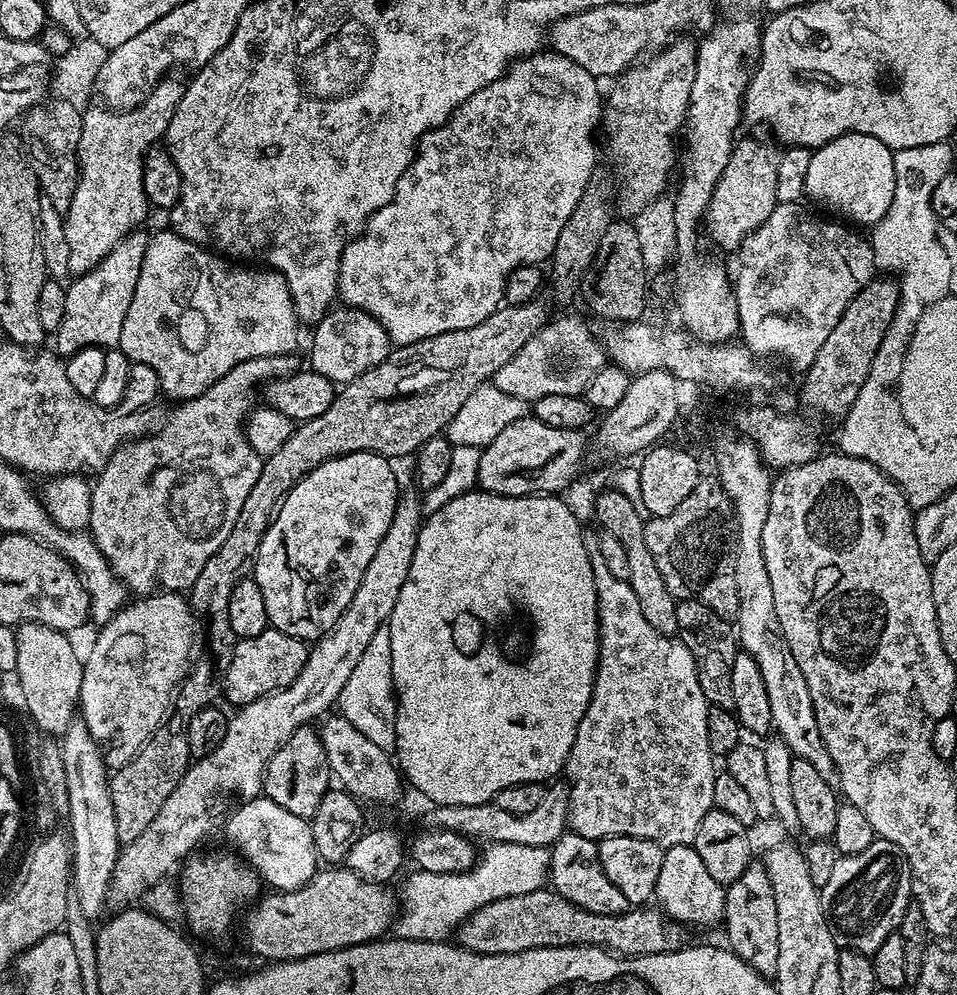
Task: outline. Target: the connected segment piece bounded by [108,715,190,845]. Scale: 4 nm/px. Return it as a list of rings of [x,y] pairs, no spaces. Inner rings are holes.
[[[182,715],[165,719],[164,723],[156,729],[156,733],[147,740],[121,768],[111,773],[108,781],[110,798],[114,802],[114,822],[118,822],[118,838],[121,845],[134,842],[150,822],[162,810],[162,802],[174,794],[174,786],[186,774],[190,763],[188,750],[188,730],[185,717]]]

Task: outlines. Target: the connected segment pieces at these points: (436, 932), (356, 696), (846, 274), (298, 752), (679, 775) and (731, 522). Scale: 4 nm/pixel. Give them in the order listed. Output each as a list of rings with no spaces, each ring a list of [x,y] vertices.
[[[488,844],[479,853],[478,859],[468,872],[452,874],[434,874],[412,870],[404,880],[404,889],[398,892],[398,915],[394,921],[394,932],[401,940],[443,940],[447,941],[456,929],[476,908],[486,906],[498,898],[510,898],[518,894],[530,894],[534,890],[545,887],[549,879],[548,848],[534,846],[518,846],[517,844]]]
[[[362,656],[356,664],[350,679],[344,685],[338,699],[340,714],[358,729],[363,736],[393,753],[397,742],[397,712],[395,688],[393,686],[393,666],[390,656]]]
[[[803,203],[781,204],[740,243],[740,269],[734,272],[734,291],[738,318],[739,335],[755,356],[781,356],[792,364],[807,366],[812,363],[814,354],[826,342],[830,330],[838,326],[838,318],[846,306],[867,286],[877,271],[872,253],[872,245],[864,240],[847,223],[835,224],[832,220],[823,220],[803,208]]]
[[[315,727],[296,728],[290,738],[268,760],[268,768],[264,771],[263,795],[269,796],[282,810],[290,810],[290,814],[298,814],[298,818],[311,821],[318,810],[318,802],[330,790],[330,771],[328,769],[326,750],[320,740],[319,731]]]
[[[594,530],[594,532],[583,533],[584,538],[584,555],[590,558],[590,566],[594,572],[594,590],[598,594],[598,622],[600,623],[600,657],[596,663],[596,681],[592,687],[592,697],[590,702],[586,706],[586,714],[582,714],[582,722],[578,722],[578,734],[574,734],[574,746],[570,746],[570,754],[568,760],[564,763],[564,771],[562,773],[563,779],[566,781],[566,787],[568,790],[568,828],[571,831],[582,834],[582,838],[590,838],[594,841],[605,840],[608,836],[633,836],[634,838],[646,838],[650,842],[659,844],[661,848],[673,848],[679,844],[695,845],[696,835],[698,834],[698,826],[702,826],[702,818],[706,818],[706,814],[712,808],[714,802],[714,778],[716,777],[718,768],[714,766],[714,757],[710,750],[710,742],[706,738],[706,718],[708,717],[709,702],[708,699],[702,694],[702,686],[698,686],[698,670],[696,669],[696,663],[694,658],[690,654],[690,650],[686,650],[684,643],[678,638],[673,638],[662,634],[658,630],[654,630],[654,626],[650,626],[650,622],[646,622],[646,617],[642,615],[642,606],[638,606],[638,598],[634,598],[634,590],[628,585],[627,580],[622,578],[614,578],[614,574],[610,574],[610,569],[606,567],[606,561],[602,554],[602,546],[600,545],[600,532]]]
[[[712,474],[701,475],[700,481],[686,494],[686,498],[670,514],[662,514],[645,519],[646,550],[654,557],[662,582],[672,591],[677,601],[697,600],[702,602],[716,616],[725,622],[735,621],[738,614],[738,585],[734,582],[734,558],[736,557],[736,511],[720,485],[719,479]]]

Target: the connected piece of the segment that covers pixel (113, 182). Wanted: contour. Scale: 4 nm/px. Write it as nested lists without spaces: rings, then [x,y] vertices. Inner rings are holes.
[[[172,79],[161,80],[136,108],[117,110],[107,106],[89,106],[83,110],[84,125],[76,151],[80,177],[76,183],[74,198],[67,212],[63,213],[65,236],[70,248],[69,273],[73,277],[86,274],[91,268],[98,266],[98,262],[102,262],[102,258],[106,258],[106,254],[110,254],[110,250],[114,250],[114,246],[118,246],[124,236],[137,231],[143,225],[140,223],[147,218],[148,212],[150,213],[146,190],[142,186],[142,166],[146,150],[150,150],[152,144],[159,144],[167,137],[170,118],[174,118],[174,110],[178,102],[182,102],[185,81]]]

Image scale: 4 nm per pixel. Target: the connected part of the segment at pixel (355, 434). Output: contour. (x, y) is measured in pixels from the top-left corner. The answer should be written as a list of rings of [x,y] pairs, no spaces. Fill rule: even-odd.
[[[537,298],[526,302],[525,304],[504,304],[497,308],[494,314],[490,314],[490,318],[486,318],[482,322],[478,322],[478,326],[470,326],[466,330],[450,330],[443,332],[437,336],[430,338],[422,338],[413,344],[401,344],[393,347],[388,353],[388,357],[382,362],[378,362],[378,366],[374,366],[370,370],[366,370],[358,378],[354,378],[349,384],[343,385],[337,391],[334,402],[330,402],[330,410],[326,410],[326,414],[318,414],[318,418],[310,418],[303,422],[297,423],[296,429],[290,434],[290,438],[286,438],[286,442],[282,442],[282,446],[278,446],[278,450],[274,450],[274,454],[270,454],[264,460],[262,470],[258,474],[258,482],[254,482],[254,487],[250,489],[250,495],[246,497],[246,503],[242,505],[242,511],[238,514],[238,518],[234,522],[234,527],[230,529],[230,534],[226,538],[226,542],[222,542],[222,546],[218,546],[218,550],[214,550],[214,554],[210,554],[210,558],[206,562],[206,566],[202,566],[202,574],[198,574],[198,578],[194,578],[192,587],[187,593],[186,599],[191,607],[193,617],[204,627],[204,652],[197,651],[190,665],[190,671],[185,674],[184,679],[180,681],[180,687],[174,696],[174,708],[183,714],[191,714],[215,705],[221,699],[224,691],[224,675],[230,666],[230,658],[234,654],[234,646],[238,637],[234,634],[234,630],[230,630],[230,594],[234,594],[234,586],[238,586],[238,582],[249,579],[250,573],[253,571],[256,563],[256,555],[258,554],[258,546],[262,542],[262,538],[266,534],[266,530],[272,524],[272,517],[276,514],[276,509],[284,501],[284,496],[289,490],[297,484],[303,476],[310,474],[310,470],[314,470],[318,466],[322,466],[322,462],[333,460],[339,456],[346,454],[354,454],[355,452],[377,452],[380,456],[395,458],[395,456],[411,457],[414,453],[423,446],[430,438],[441,435],[447,429],[448,423],[454,418],[462,404],[474,390],[478,390],[484,384],[489,383],[495,377],[498,370],[502,370],[502,366],[506,366],[506,362],[510,362],[510,358],[514,358],[514,354],[518,354],[518,350],[522,350],[522,346],[526,346],[526,342],[530,342],[532,336],[540,336],[545,324],[549,323],[550,315],[548,316],[548,308],[543,304],[543,299]]]

